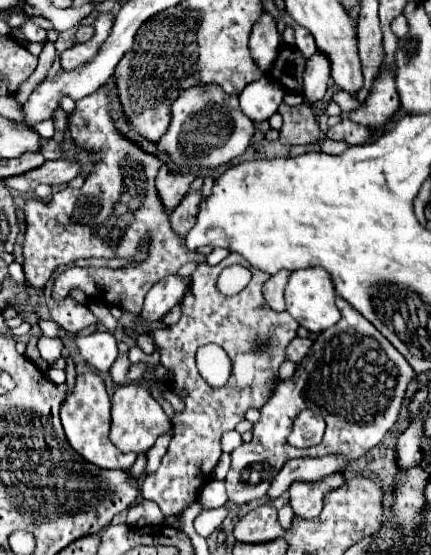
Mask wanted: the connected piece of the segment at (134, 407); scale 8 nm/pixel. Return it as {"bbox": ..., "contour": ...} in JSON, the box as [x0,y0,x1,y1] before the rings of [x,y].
{"bbox":[110,384,170,452],"contour":[[[122,384],[116,386],[116,392],[112,396],[112,430],[110,430],[110,440],[120,452],[148,452],[156,438],[170,428],[170,420],[164,414],[162,406],[150,396],[150,390],[140,384]]]}

